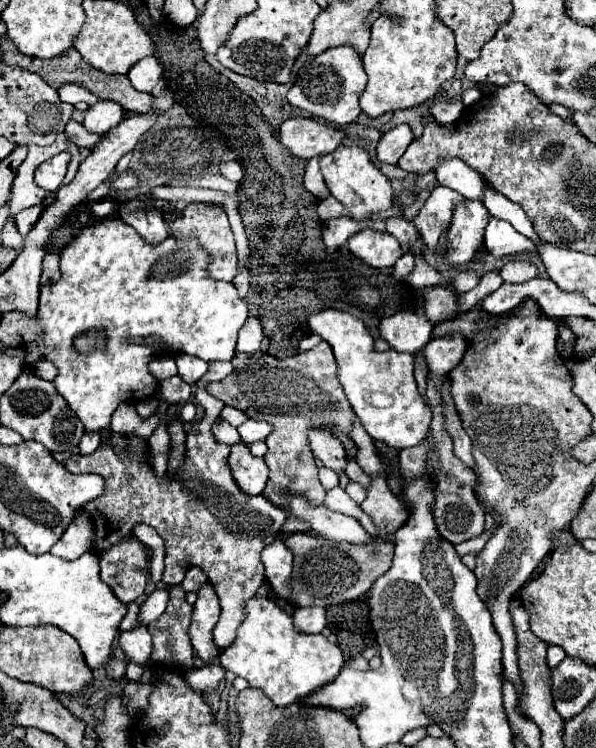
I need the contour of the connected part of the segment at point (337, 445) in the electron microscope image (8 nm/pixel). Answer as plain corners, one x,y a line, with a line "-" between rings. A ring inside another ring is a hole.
309,428
309,444
313,450
313,456
323,462
323,466
335,470
337,474
345,470
347,454
343,450
343,444
339,438
335,438
325,428

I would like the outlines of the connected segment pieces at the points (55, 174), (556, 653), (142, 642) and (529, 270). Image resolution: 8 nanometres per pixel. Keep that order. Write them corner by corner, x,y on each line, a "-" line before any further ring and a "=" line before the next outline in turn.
61,152
61,154
45,160
35,172
37,186
41,186
41,188
45,188
49,192
55,192
61,186
65,174
67,174
69,162
71,162
71,154
69,152
=
549,646
549,648
547,648
547,664
549,664
551,668
555,668
565,656
567,656
567,654
565,654
563,648
559,648
559,646
=
137,626
120,635
119,646
127,658
133,658
135,664
143,666
151,656
151,634
145,626
=
507,262
503,268
501,268
501,278
503,282
509,282
509,284
523,284
531,278
537,276
537,268
531,264
531,262

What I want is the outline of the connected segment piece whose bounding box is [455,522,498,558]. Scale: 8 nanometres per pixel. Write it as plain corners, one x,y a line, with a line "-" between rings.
495,522
494,525
487,530
487,532
483,532
479,538
473,538
473,540
467,540
467,542
463,542
463,544
457,544
455,546
455,550
457,550
457,554
463,558
465,554
479,554
481,550
483,550
483,546
485,546
485,542
491,538
493,532
495,532
495,528
497,528
498,523

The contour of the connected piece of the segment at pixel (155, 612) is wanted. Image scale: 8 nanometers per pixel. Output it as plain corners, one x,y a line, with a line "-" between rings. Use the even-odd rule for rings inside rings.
155,590
139,608
139,624
151,624
155,622
163,612
165,612
165,604
167,604
167,592
165,590

